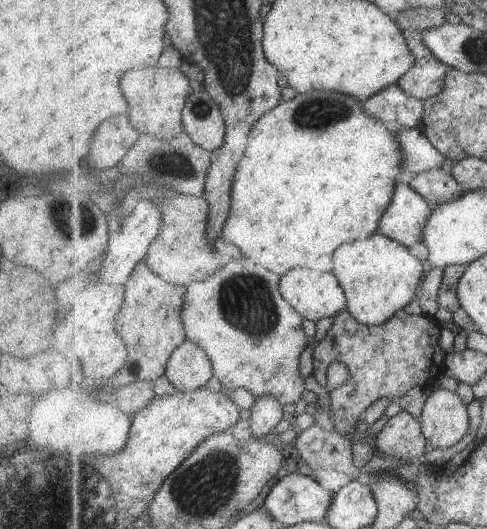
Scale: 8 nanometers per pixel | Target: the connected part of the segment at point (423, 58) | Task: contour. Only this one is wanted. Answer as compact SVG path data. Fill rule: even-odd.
M422 35L412 36L407 41L416 56L416 62L399 80L402 90L410 96L424 100L440 94L452 68L429 49Z

